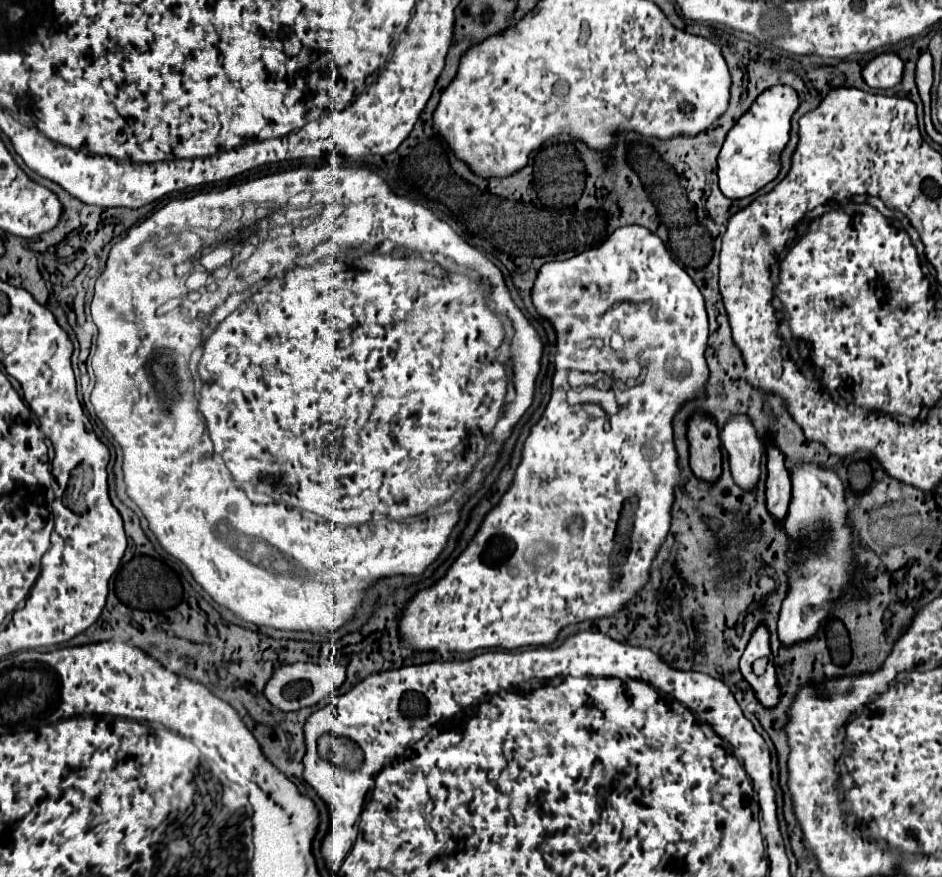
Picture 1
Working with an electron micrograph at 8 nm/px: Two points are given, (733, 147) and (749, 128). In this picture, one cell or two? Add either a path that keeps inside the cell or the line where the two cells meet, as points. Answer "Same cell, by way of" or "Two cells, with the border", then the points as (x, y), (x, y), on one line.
Same cell, by way of (729, 141)

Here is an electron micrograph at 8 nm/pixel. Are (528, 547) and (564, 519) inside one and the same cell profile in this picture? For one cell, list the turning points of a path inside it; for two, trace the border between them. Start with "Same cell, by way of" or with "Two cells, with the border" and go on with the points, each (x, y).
Same cell, by way of (542, 530)

